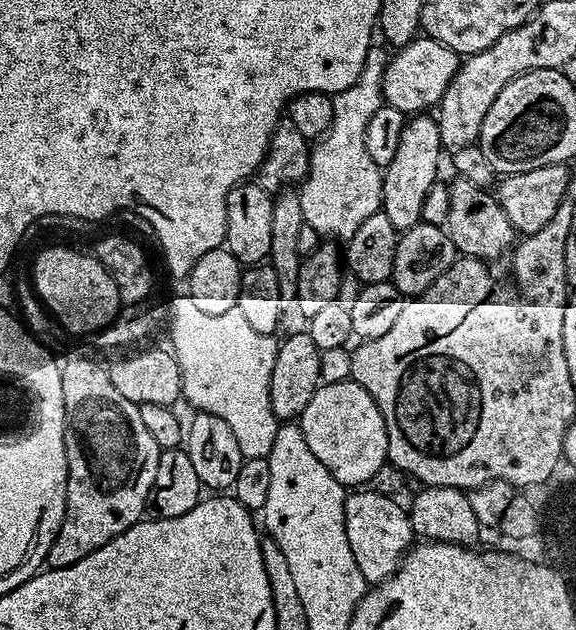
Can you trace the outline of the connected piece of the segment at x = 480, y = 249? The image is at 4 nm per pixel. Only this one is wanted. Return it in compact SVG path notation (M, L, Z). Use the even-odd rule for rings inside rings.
M456 177L453 180L448 188L450 217L446 224L446 230L448 236L454 241L457 252L469 259L481 261L496 259L503 251L505 253L511 252L517 242L518 232L510 225L499 198L495 194L489 193L485 188L474 185L465 179Z

